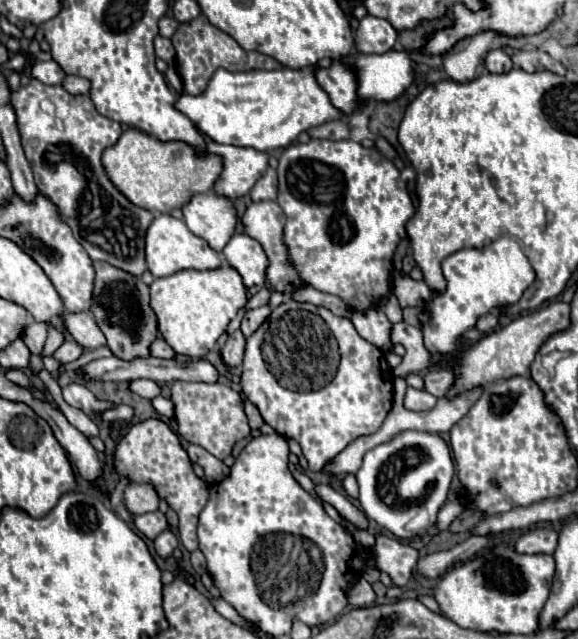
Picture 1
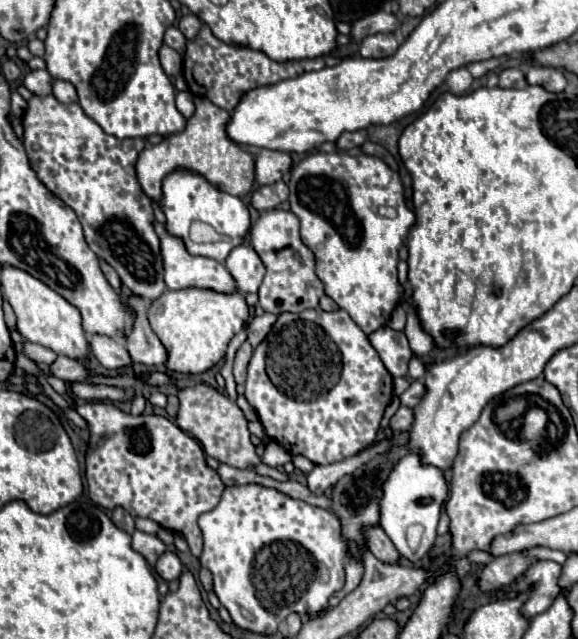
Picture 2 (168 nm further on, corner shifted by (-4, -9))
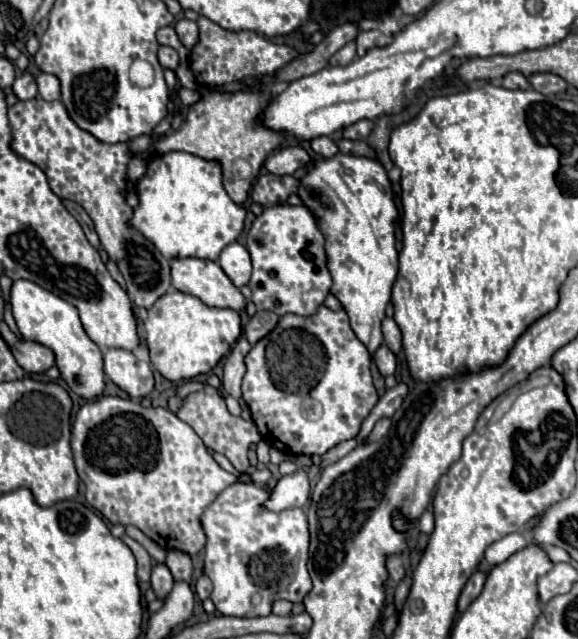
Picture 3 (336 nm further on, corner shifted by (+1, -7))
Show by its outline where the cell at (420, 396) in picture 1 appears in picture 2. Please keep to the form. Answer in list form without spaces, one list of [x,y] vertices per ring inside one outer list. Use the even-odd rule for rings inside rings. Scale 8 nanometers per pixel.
[[[401,406],[395,412],[395,416],[391,418],[391,422],[389,422],[389,426],[391,426],[393,432],[397,432],[397,430],[409,430],[411,424],[413,424],[413,410],[407,408],[407,406]]]

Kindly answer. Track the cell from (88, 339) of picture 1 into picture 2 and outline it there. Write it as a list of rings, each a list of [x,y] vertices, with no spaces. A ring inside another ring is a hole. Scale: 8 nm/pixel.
[[[95,334],[89,338],[89,346],[91,346],[93,356],[109,370],[117,370],[117,368],[125,368],[125,366],[133,364],[125,344],[113,340],[109,336]]]

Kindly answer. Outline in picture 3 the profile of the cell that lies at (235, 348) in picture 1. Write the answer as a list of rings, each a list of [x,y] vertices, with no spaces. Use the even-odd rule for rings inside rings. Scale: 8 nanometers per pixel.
[[[240,338],[232,352],[228,354],[226,362],[224,362],[224,378],[222,378],[222,388],[234,396],[234,398],[240,398],[242,392],[240,392],[240,382],[244,378],[244,356],[250,352],[250,342],[246,338]]]

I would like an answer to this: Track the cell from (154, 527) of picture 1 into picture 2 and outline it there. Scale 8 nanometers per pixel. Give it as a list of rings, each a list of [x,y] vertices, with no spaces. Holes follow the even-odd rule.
[[[135,530],[135,532],[133,532],[133,550],[139,552],[149,566],[155,566],[157,558],[159,558],[167,548],[165,548],[165,544],[163,544],[157,536],[151,536],[151,534],[145,534],[145,532]]]

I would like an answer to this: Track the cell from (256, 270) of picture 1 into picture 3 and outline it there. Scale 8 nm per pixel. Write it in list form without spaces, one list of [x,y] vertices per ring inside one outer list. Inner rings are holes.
[[[238,242],[228,244],[228,248],[224,248],[224,252],[220,254],[220,268],[234,282],[234,286],[246,286],[252,274],[252,260],[246,246]]]

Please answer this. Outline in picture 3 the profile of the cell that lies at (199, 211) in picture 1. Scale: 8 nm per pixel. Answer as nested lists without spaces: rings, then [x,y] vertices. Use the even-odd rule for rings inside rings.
[[[168,152],[164,156],[154,156],[148,164],[148,172],[142,180],[138,180],[138,198],[140,204],[134,210],[132,226],[140,230],[156,248],[162,252],[164,258],[204,258],[204,260],[218,260],[224,246],[236,242],[244,228],[244,208],[226,194],[222,188],[222,170],[216,162],[202,160],[188,152]]]

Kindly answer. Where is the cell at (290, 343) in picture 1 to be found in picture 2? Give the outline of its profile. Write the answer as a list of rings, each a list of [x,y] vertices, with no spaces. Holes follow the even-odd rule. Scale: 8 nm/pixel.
[[[313,308],[313,310],[303,310],[299,314],[281,314],[277,318],[277,322],[273,324],[271,332],[267,334],[267,338],[255,348],[253,358],[249,362],[247,368],[247,382],[245,382],[245,398],[249,400],[249,404],[255,408],[267,436],[271,440],[275,440],[277,444],[281,444],[289,454],[301,454],[305,458],[309,458],[313,464],[333,464],[333,462],[341,462],[353,454],[357,454],[359,450],[363,450],[365,446],[369,446],[369,442],[375,440],[379,422],[383,418],[383,412],[391,400],[391,392],[393,392],[393,378],[387,372],[387,368],[383,366],[381,358],[377,356],[375,348],[371,346],[367,334],[349,318],[349,314],[345,314],[345,310],[335,310],[335,312],[325,312],[321,308]]]

